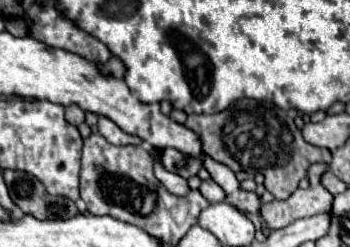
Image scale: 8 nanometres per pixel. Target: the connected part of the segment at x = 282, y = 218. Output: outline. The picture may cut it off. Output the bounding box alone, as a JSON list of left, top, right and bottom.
[260,171,334,231]

